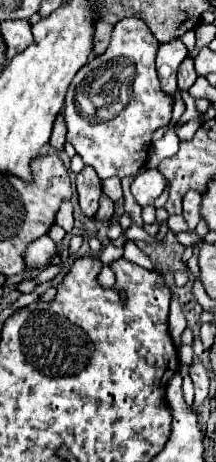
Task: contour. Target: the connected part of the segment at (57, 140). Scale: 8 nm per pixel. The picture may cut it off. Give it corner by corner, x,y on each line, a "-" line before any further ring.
60,114
60,116
56,118
56,122
54,122
54,132
52,132
50,144
52,144
54,148
58,148
58,150
62,150
64,144
66,144
66,120
64,120
62,114

